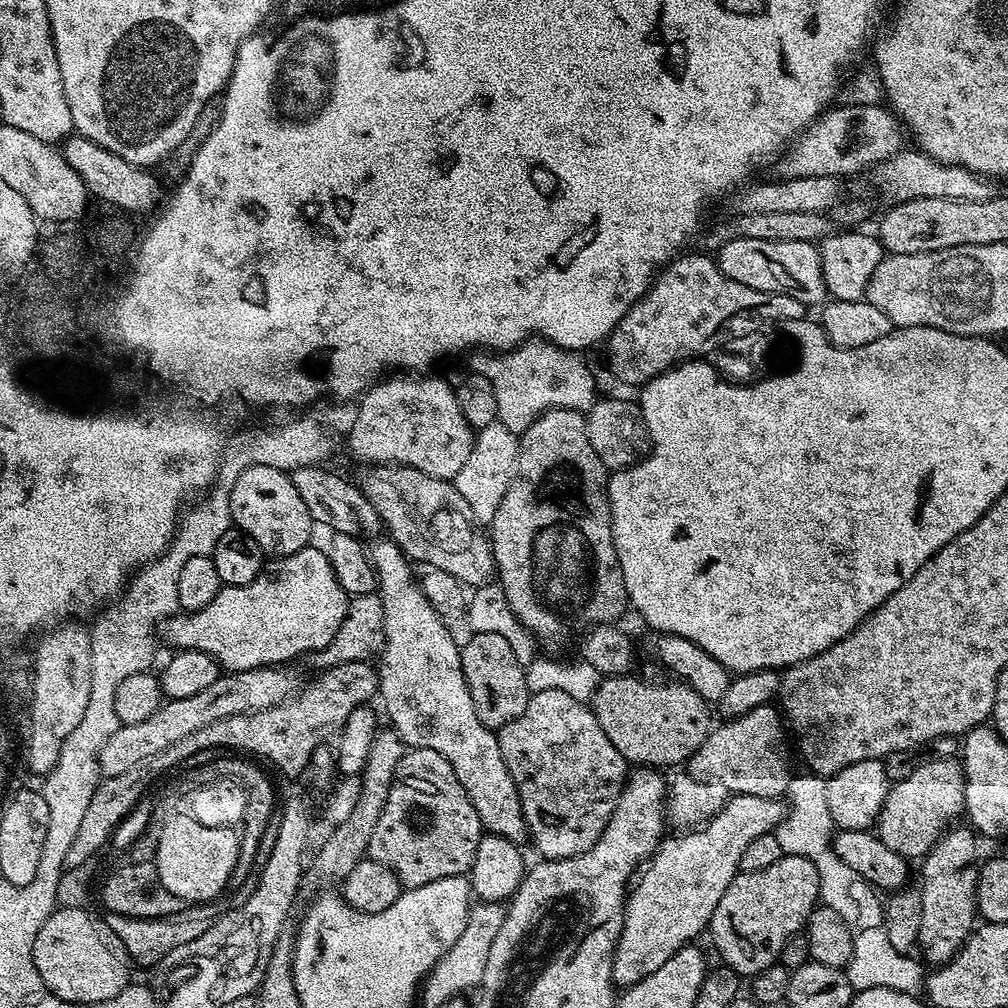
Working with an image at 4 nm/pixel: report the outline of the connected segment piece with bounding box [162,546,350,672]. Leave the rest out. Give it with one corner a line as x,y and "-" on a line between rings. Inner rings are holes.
309,546
289,556
278,556
265,563
264,571
246,586
224,586
204,608
197,612
184,612
169,616
162,624
162,640
173,644
173,649
198,650
213,656
221,669
228,672
241,672
251,668
282,666
288,660
300,657
306,651
317,651
325,648
338,634
346,618
350,597
342,590
326,554
320,546

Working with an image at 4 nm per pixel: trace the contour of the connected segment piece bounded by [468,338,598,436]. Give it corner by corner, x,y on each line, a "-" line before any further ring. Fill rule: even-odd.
532,338
503,352
477,351
468,364
471,373
480,373
491,382
498,401
497,421
517,436
542,413
552,408
576,409
585,413
595,404
598,393
591,367
575,351
546,340

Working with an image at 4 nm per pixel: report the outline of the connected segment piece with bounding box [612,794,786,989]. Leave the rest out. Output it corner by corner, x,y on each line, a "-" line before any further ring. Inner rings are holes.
732,794
729,795
726,806
722,806
722,810
714,814
714,818
710,818
699,828
684,830
660,841
656,853
647,861
646,867
631,885
624,906
624,925
616,943
616,959
612,961
613,985
626,989
642,978
654,974
654,970
658,970
662,962
669,960
679,948
689,947
695,941
692,939
703,928
705,931
711,925
714,906
718,906
722,894
726,894
726,886
730,886
730,882
740,871
740,859
746,846
762,834
775,832
784,820
785,811
785,801
774,796

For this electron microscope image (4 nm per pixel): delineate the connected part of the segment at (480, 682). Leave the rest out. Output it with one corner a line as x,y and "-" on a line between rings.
474,632
467,638
469,640
463,641
460,649
460,661
474,710
486,727
499,730
506,722
518,718
522,710
526,710
530,693
525,665
514,658
514,650
510,650
510,645
499,634

